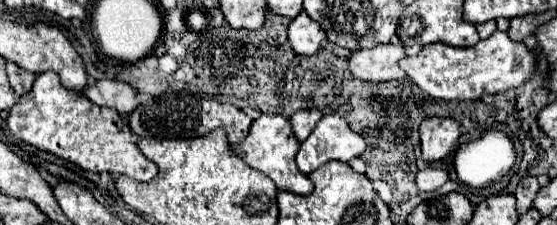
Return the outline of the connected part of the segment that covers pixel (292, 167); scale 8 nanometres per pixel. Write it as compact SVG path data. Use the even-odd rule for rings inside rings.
M265 113L251 123L249 135L241 143L231 145L231 147L249 167L253 167L257 171L263 171L267 177L271 177L275 181L277 189L291 191L291 193L297 193L297 195L309 195L313 191L311 179L305 173L299 173L299 169L297 169L295 155L299 151L299 141L293 135L289 119L279 117L275 113Z

